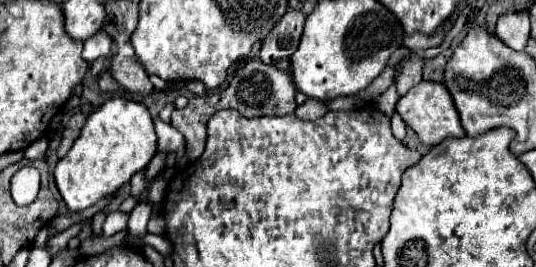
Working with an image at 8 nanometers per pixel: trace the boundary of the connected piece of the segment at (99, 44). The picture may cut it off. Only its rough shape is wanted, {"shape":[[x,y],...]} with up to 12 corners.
{"shape":[[95,33],[85,41],[83,59],[93,63],[111,51],[111,35]]}

